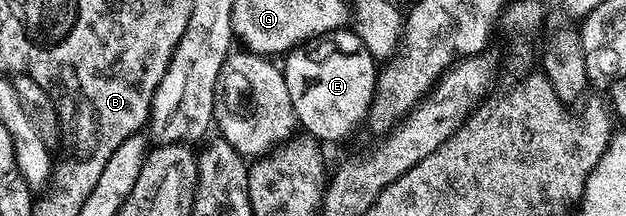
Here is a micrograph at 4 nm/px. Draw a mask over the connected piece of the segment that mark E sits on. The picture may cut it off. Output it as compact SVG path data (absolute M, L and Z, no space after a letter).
M336 31L316 37L314 41L304 41L286 54L282 62L285 87L289 87L289 99L293 99L293 111L296 122L304 134L310 135L320 143L339 141L347 137L359 124L368 120L371 112L371 100L375 94L377 80L377 62L369 55L365 43L354 31Z

